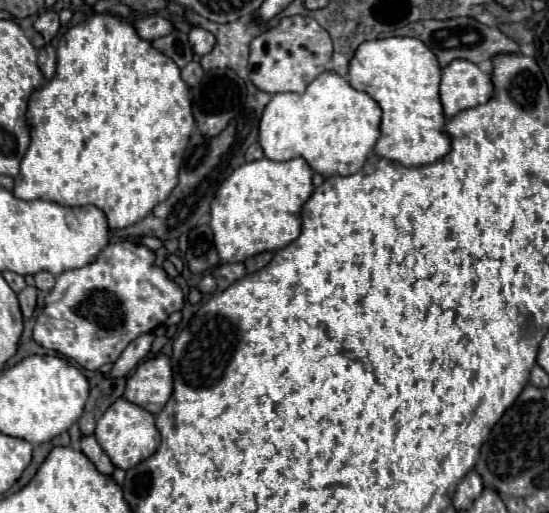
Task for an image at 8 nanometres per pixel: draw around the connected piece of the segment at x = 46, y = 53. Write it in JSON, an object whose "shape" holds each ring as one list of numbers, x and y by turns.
{"shape":[[43,46,43,48,39,50,39,60,37,60,37,64,39,64,45,80,53,78,53,74,55,74,55,48,53,48,53,46]]}

